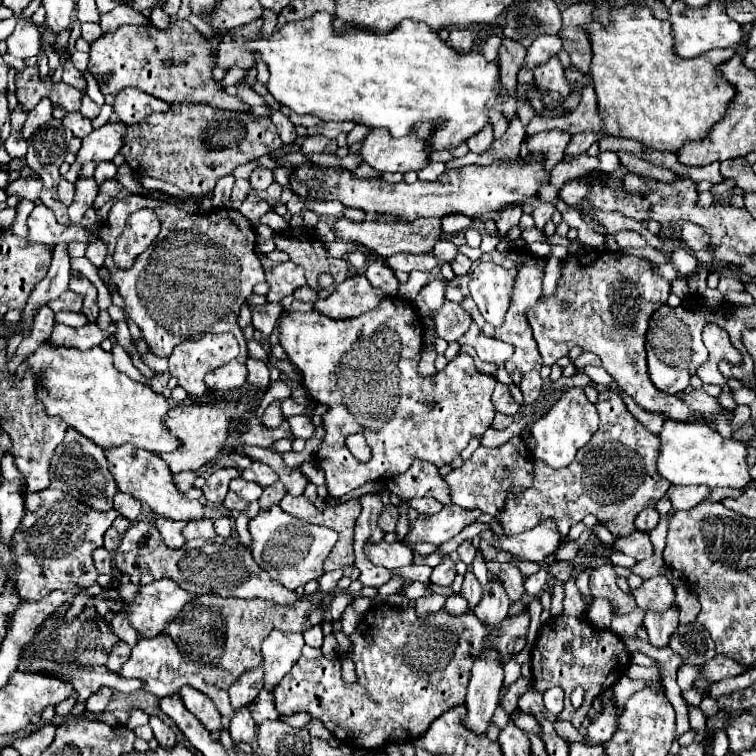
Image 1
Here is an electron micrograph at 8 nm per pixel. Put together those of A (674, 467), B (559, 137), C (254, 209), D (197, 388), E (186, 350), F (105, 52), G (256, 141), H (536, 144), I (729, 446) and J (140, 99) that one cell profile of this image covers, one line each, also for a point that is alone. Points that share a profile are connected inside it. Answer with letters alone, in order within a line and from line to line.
A I
B H
C
D E
F
G
J

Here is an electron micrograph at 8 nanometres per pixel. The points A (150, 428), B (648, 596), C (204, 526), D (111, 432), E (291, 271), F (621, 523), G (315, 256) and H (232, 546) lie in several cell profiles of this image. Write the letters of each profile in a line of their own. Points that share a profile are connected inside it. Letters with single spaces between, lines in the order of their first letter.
A D
B
C
E
F
G
H

